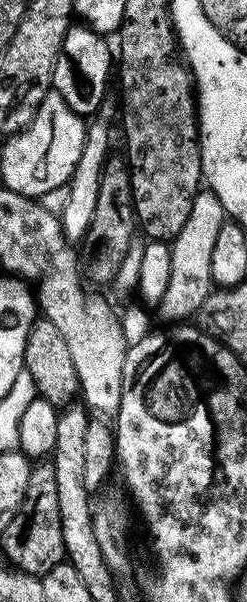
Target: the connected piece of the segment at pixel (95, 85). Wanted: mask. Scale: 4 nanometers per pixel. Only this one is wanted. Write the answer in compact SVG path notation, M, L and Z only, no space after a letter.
M73 25L65 32L51 83L61 91L74 113L82 117L92 117L102 110L101 102L104 101L105 90L109 87L109 70L112 67L114 70L115 67L115 55L114 52L113 55L109 52L108 45L101 40L104 38L96 30L85 27Z

